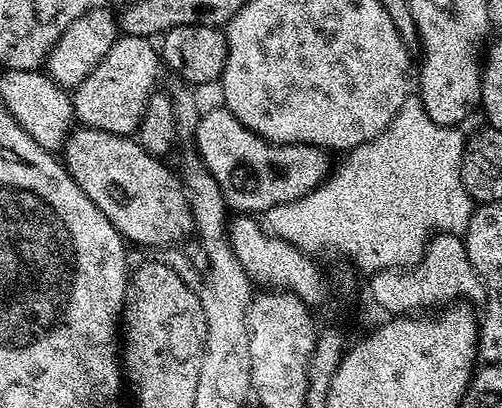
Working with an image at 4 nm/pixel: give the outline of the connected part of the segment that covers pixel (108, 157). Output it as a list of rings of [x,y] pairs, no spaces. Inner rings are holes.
[[[79,125],[67,136],[61,148],[61,162],[73,181],[77,181],[79,188],[89,197],[89,201],[93,201],[93,205],[97,205],[97,209],[101,209],[101,213],[109,217],[109,221],[128,244],[166,249],[180,242],[179,230],[192,230],[191,208],[187,205],[187,194],[183,192],[180,176],[176,172],[174,175],[163,164],[166,162],[162,158],[148,154],[139,144],[138,138],[114,135]]]

